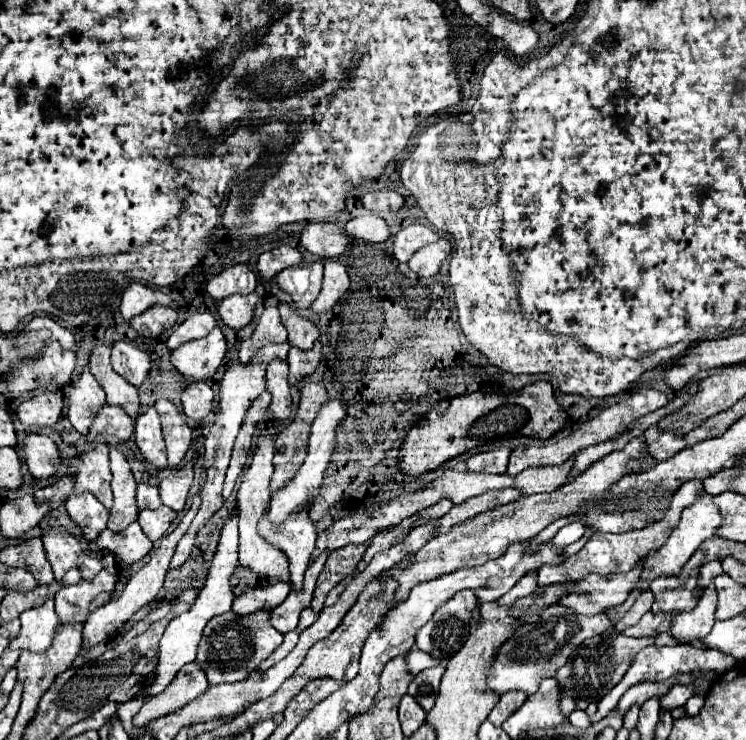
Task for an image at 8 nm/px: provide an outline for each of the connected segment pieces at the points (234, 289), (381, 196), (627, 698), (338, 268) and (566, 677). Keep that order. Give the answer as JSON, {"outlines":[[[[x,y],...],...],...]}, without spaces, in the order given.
{"outlines":[[[[230,265],[226,267],[222,273],[214,275],[208,285],[206,291],[210,297],[214,299],[224,299],[228,295],[240,293],[240,295],[248,295],[256,289],[256,275],[248,265]]],[[[370,191],[360,195],[360,203],[372,213],[384,213],[398,211],[404,205],[404,197],[400,197],[396,191]]],[[[644,681],[644,685],[634,685],[632,689],[628,689],[624,693],[624,697],[618,703],[618,713],[624,717],[628,713],[628,709],[638,703],[642,705],[646,701],[646,697],[652,697],[652,693],[656,693],[656,689],[660,689],[660,685],[648,685],[648,681]]],[[[336,259],[324,261],[324,283],[318,299],[312,303],[312,311],[322,313],[328,311],[350,287],[350,277],[346,273],[346,267]]],[[[614,635],[614,637],[592,637],[580,645],[580,649],[574,649],[568,657],[566,665],[556,671],[554,679],[560,687],[562,699],[560,699],[560,713],[568,717],[576,709],[586,709],[592,701],[600,701],[602,695],[606,695],[624,675],[624,669],[632,663],[632,657],[654,643],[654,637],[642,637],[632,639],[626,635]]]]}

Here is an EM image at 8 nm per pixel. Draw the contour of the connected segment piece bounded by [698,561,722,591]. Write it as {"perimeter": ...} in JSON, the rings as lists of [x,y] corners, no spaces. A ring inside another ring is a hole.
{"perimeter":[[[712,561],[712,563],[704,565],[700,569],[700,577],[698,577],[698,583],[700,583],[700,589],[698,591],[704,591],[710,585],[710,581],[714,581],[720,573],[722,573],[722,565],[718,561]]]}

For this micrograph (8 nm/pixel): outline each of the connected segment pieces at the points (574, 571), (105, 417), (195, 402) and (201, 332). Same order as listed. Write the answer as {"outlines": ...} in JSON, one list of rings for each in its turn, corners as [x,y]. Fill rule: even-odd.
{"outlines":[[[[686,481],[678,493],[674,493],[664,517],[660,521],[648,521],[646,527],[642,529],[632,529],[632,531],[624,531],[624,533],[602,533],[602,531],[594,531],[592,537],[586,541],[586,545],[572,557],[568,557],[566,561],[558,563],[558,565],[542,565],[538,571],[538,585],[552,585],[552,583],[560,583],[564,579],[572,579],[572,581],[580,581],[590,573],[596,575],[608,575],[608,573],[626,573],[628,569],[632,569],[632,565],[636,561],[640,561],[640,557],[646,557],[648,551],[660,547],[672,533],[672,529],[678,525],[680,513],[684,509],[684,505],[692,503],[692,497],[696,497],[696,493],[700,493],[702,489],[702,481]]],[[[104,405],[94,421],[92,421],[92,427],[90,427],[90,433],[86,435],[90,441],[96,441],[96,435],[100,433],[108,433],[108,435],[114,435],[118,437],[120,441],[126,441],[130,439],[134,431],[134,423],[130,419],[130,415],[120,407],[120,405]]],[[[194,381],[182,393],[184,413],[190,419],[200,421],[200,419],[204,419],[210,413],[212,399],[214,399],[214,393],[212,393],[210,385],[206,381]]],[[[210,311],[204,313],[192,313],[188,315],[188,319],[184,323],[180,323],[168,337],[168,349],[176,349],[178,345],[192,341],[192,339],[200,339],[206,337],[212,329],[216,327],[216,319],[210,315]]]]}

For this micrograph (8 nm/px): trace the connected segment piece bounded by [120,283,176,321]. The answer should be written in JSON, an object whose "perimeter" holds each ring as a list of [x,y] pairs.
{"perimeter":[[[132,283],[130,287],[126,287],[124,295],[122,295],[122,303],[120,303],[120,313],[126,321],[130,321],[132,317],[140,315],[142,311],[146,311],[152,305],[174,305],[176,303],[170,299],[170,295],[164,295],[158,289],[152,289],[148,285],[142,283]]]}

